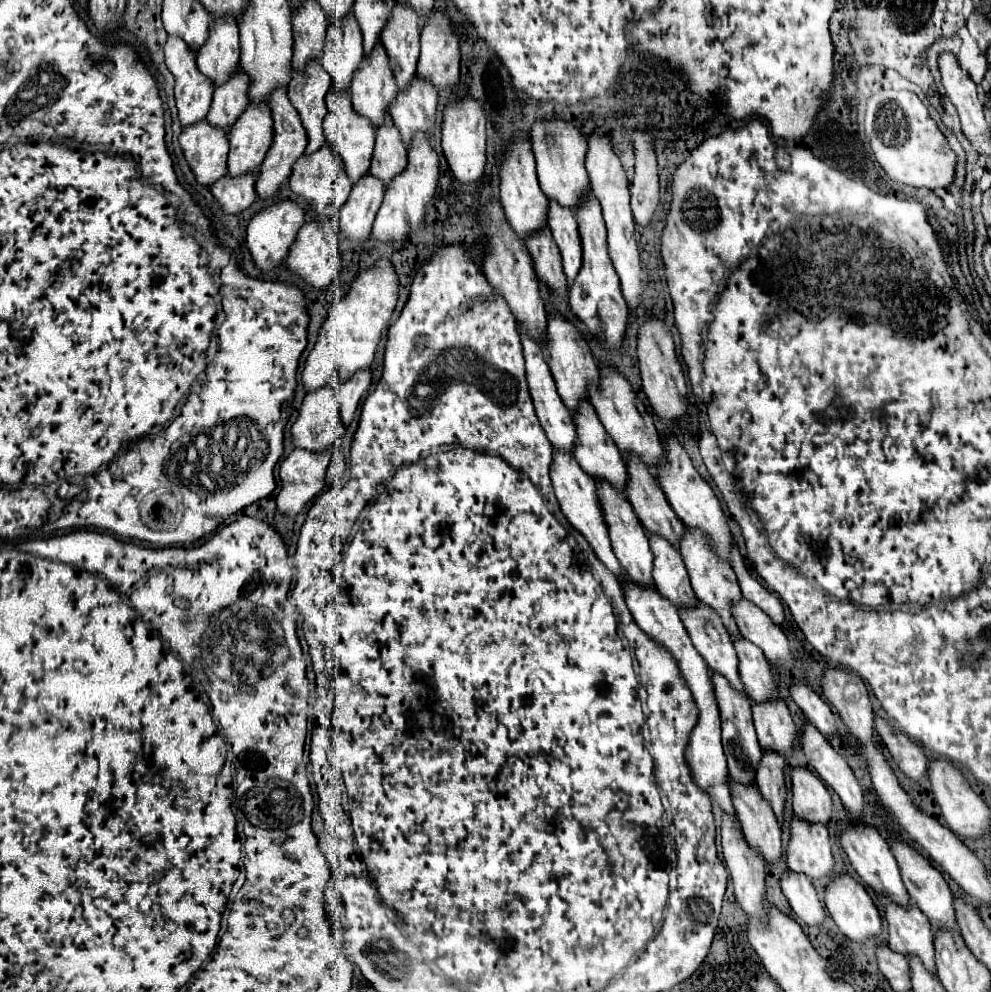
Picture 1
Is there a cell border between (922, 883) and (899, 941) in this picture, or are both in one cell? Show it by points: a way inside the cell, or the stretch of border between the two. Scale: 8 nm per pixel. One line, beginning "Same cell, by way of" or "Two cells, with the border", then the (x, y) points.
Two cells, with the border (912, 904), (914, 906), (917, 906), (921, 910), (922, 914), (926, 915), (927, 921), (930, 921), (932, 932), (937, 935)

